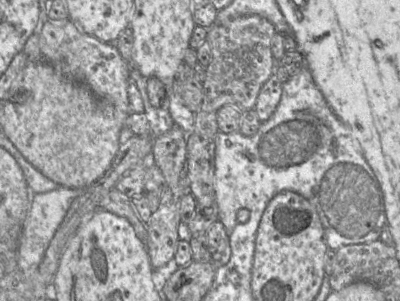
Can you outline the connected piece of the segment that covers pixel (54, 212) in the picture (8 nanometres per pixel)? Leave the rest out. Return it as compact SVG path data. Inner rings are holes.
M59 186L52 191L33 195L31 206L23 222L23 228L16 251L19 270L26 271L30 268L38 268L55 232L67 214L71 203L76 197L83 194L84 191L85 189L71 189Z

